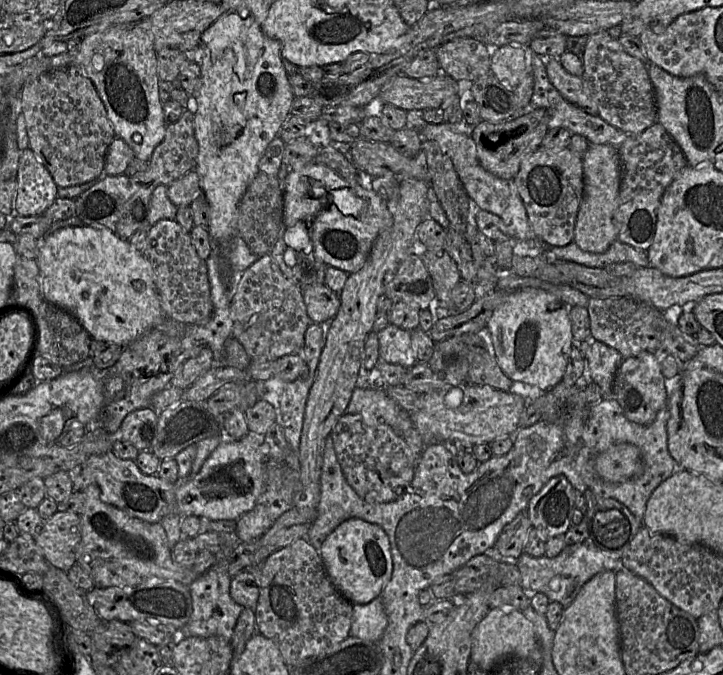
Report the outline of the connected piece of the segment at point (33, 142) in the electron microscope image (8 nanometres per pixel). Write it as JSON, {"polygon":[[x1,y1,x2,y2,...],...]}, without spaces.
{"polygon":[[58,68,27,82,21,92,21,107,29,148,49,171,58,187,80,185,104,176,106,152,115,134,93,83,78,68]]}

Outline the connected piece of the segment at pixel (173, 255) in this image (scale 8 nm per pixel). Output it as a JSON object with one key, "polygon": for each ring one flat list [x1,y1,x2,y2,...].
{"polygon":[[174,219,159,220,148,231,143,256,151,265,166,321,179,325,206,324,213,313,207,267,192,245,190,233]]}

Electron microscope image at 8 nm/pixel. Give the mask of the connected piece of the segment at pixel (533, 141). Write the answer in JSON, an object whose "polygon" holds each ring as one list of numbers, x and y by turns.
{"polygon":[[546,109,530,111,515,119,499,123,482,120,469,129,469,135,476,145,477,157,481,166,501,179,514,179,521,162,542,146,549,131,549,120,549,112]]}

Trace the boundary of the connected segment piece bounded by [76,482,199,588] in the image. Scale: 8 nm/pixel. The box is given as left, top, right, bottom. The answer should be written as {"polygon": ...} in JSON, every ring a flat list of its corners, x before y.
{"polygon":[[93,482,79,489,84,495,81,514,81,540,76,562,93,578,95,587,129,587,158,577,189,586,199,575,191,567,174,562,165,530,160,522,147,522,133,517,102,500,99,486]]}

